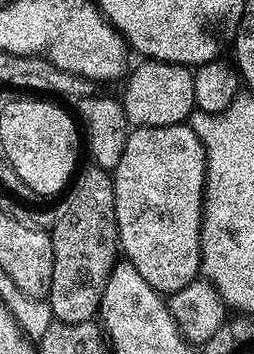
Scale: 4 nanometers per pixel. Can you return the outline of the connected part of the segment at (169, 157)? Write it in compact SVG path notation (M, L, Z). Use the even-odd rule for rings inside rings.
M190 123L152 128L132 127L127 134L125 154L113 170L115 182L115 217L119 246L126 263L132 264L160 294L170 294L200 279L203 263L201 232L203 201L207 186L207 151Z

